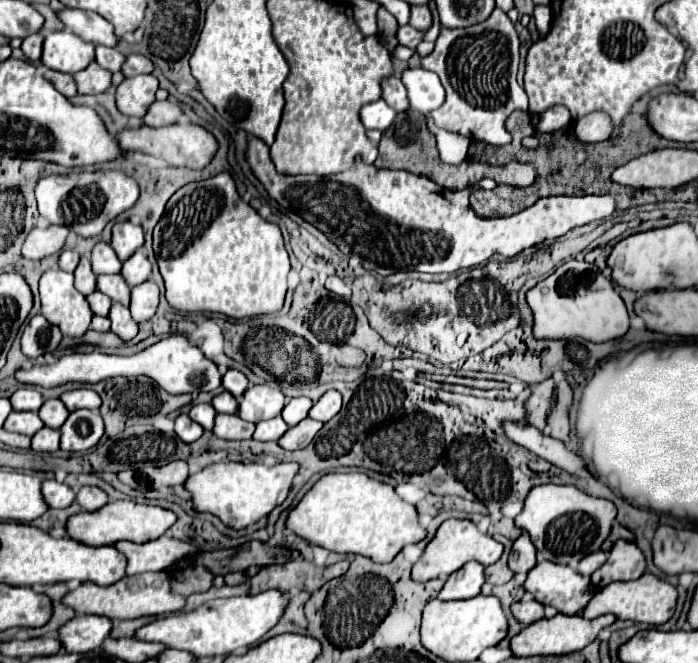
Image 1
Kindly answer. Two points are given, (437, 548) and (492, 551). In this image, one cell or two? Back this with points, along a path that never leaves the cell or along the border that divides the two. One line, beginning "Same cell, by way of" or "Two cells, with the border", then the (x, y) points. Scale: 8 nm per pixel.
Same cell, by way of (464, 548)

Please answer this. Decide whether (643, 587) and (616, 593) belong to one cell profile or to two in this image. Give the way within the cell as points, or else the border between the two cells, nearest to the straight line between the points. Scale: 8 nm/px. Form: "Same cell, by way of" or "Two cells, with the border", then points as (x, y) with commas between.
Same cell, by way of (629, 594)

